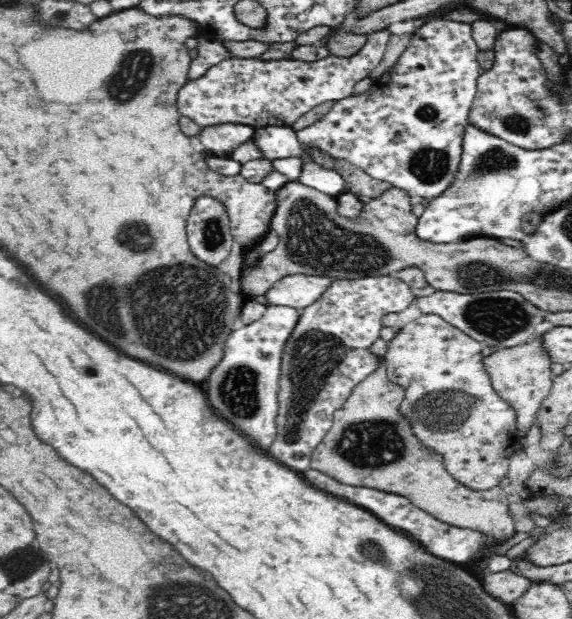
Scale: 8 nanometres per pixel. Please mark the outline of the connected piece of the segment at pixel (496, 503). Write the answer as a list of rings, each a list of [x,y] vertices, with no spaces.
[[[382,362],[381,365],[378,365],[378,367],[376,367],[376,369],[374,369],[374,371],[368,377],[366,377],[365,380],[362,380],[354,388],[354,391],[343,403],[343,406],[333,413],[333,426],[324,436],[324,439],[321,441],[321,443],[317,445],[317,448],[312,452],[312,463],[310,463],[310,467],[312,467],[312,469],[318,469],[318,471],[322,471],[322,473],[324,473],[324,475],[328,475],[328,477],[334,477],[336,481],[340,481],[340,483],[344,483],[344,485],[369,487],[375,490],[382,489],[382,491],[386,491],[386,493],[398,493],[398,495],[408,498],[415,507],[426,511],[429,515],[432,515],[434,518],[442,521],[443,523],[458,527],[460,529],[472,529],[473,531],[481,532],[496,543],[506,543],[506,541],[516,535],[516,527],[514,520],[512,520],[512,515],[510,514],[511,505],[508,502],[508,497],[506,496],[504,489],[502,489],[502,487],[496,486],[489,490],[474,491],[454,480],[454,478],[448,474],[448,472],[446,472],[446,468],[444,468],[444,462],[442,462],[442,456],[440,456],[440,454],[428,454],[428,450],[426,450],[426,448],[420,444],[418,438],[412,434],[412,430],[410,430],[410,422],[408,422],[408,420],[406,420],[406,418],[400,414],[400,406],[398,405],[402,403],[403,399],[404,388],[394,384],[394,382],[390,382],[390,380],[386,378],[386,366]]]

